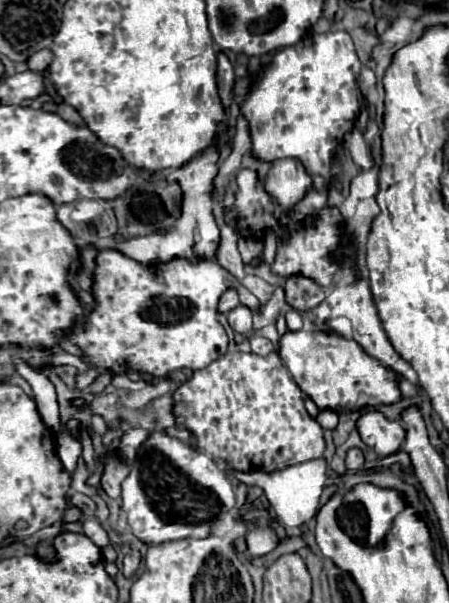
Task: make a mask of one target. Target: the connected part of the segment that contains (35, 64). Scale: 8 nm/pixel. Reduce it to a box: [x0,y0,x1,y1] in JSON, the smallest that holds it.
[28,50,52,74]

